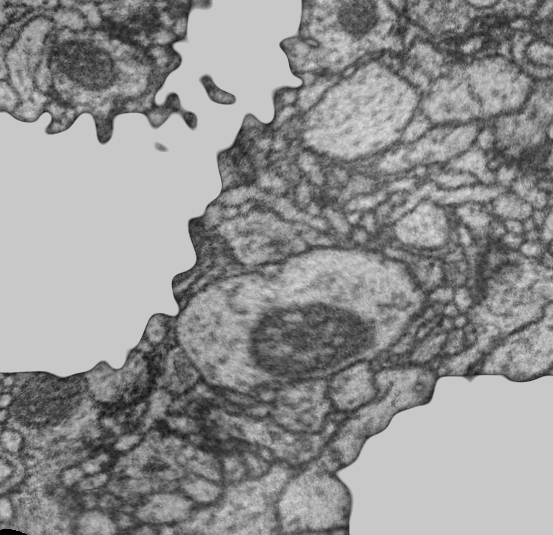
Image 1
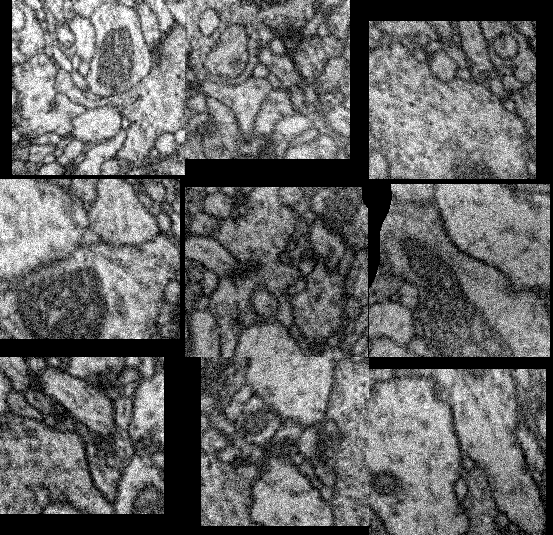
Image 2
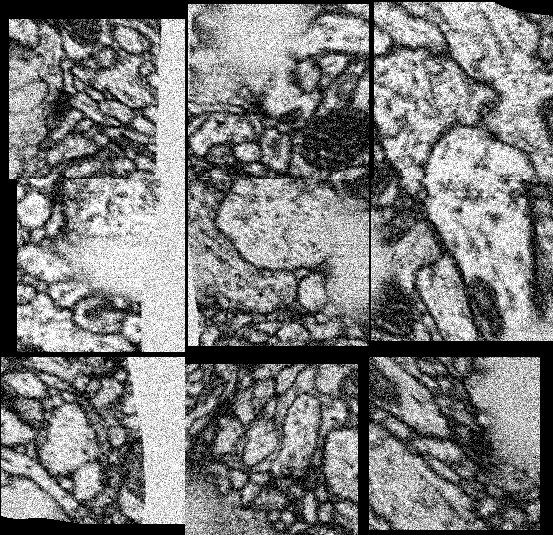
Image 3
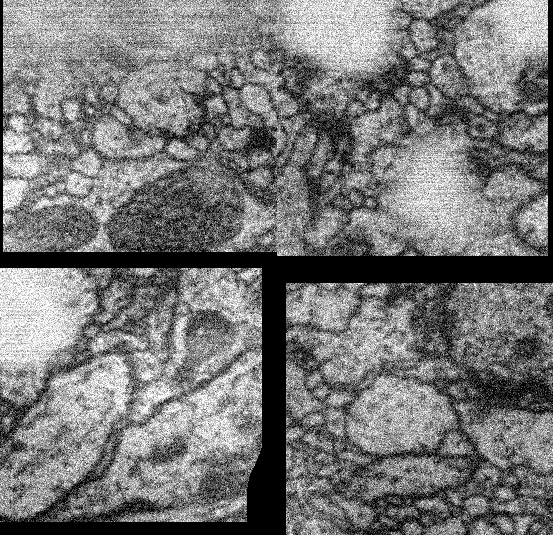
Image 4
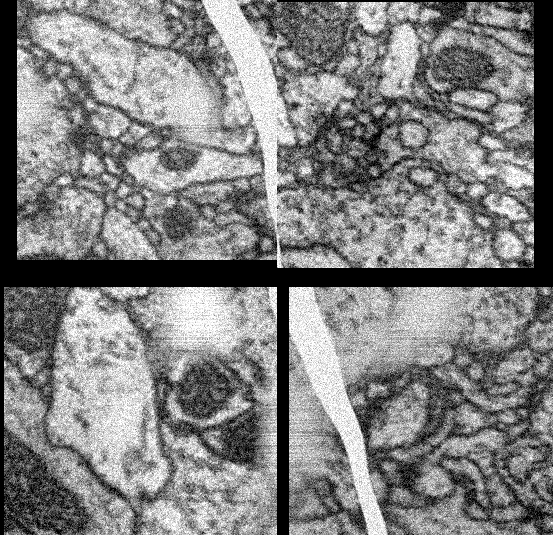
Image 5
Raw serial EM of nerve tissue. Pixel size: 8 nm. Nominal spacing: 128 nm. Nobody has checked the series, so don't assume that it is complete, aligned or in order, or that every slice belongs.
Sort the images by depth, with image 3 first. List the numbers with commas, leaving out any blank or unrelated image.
3, 5, 2, 4, 1

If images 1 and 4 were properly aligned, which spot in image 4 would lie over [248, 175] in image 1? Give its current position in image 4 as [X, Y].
[291, 454]

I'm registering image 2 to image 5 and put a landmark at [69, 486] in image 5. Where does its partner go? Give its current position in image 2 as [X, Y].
[462, 279]

